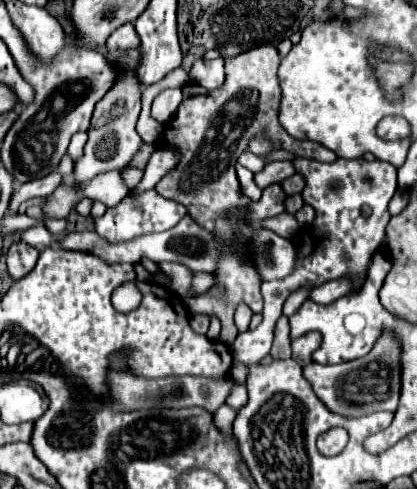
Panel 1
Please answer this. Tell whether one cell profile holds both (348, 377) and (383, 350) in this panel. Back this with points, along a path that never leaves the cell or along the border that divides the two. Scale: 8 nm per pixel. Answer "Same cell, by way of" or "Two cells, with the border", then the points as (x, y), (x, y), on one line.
Same cell, by way of (362, 364)

